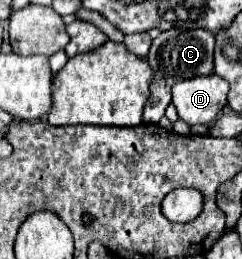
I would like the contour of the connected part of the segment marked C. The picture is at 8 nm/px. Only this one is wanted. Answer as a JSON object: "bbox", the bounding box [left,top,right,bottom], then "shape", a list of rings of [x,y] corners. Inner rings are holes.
{"bbox":[144,28,214,124],"shape":[[[172,28],[162,32],[158,38],[154,38],[152,48],[148,52],[148,62],[154,68],[154,80],[150,86],[150,98],[144,108],[144,124],[158,124],[160,118],[166,112],[166,106],[170,104],[170,88],[180,82],[188,80],[194,76],[204,76],[214,72],[212,64],[212,54],[214,54],[214,36],[208,34],[208,30],[182,30],[182,28]]]}

